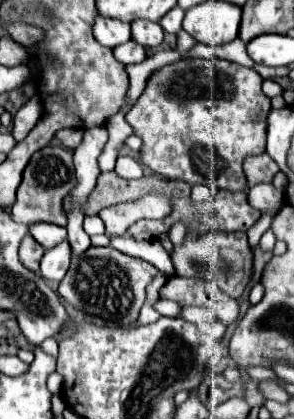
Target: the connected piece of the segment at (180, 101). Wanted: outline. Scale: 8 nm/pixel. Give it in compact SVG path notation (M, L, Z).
M181 59L155 71L147 79L143 95L127 113L127 121L133 125L135 135L143 139L143 163L163 177L183 179L189 185L203 183L213 189L249 193L243 161L249 155L265 153L267 113L271 109L269 99L261 91L261 83L263 77L255 69L247 69L221 59Z

